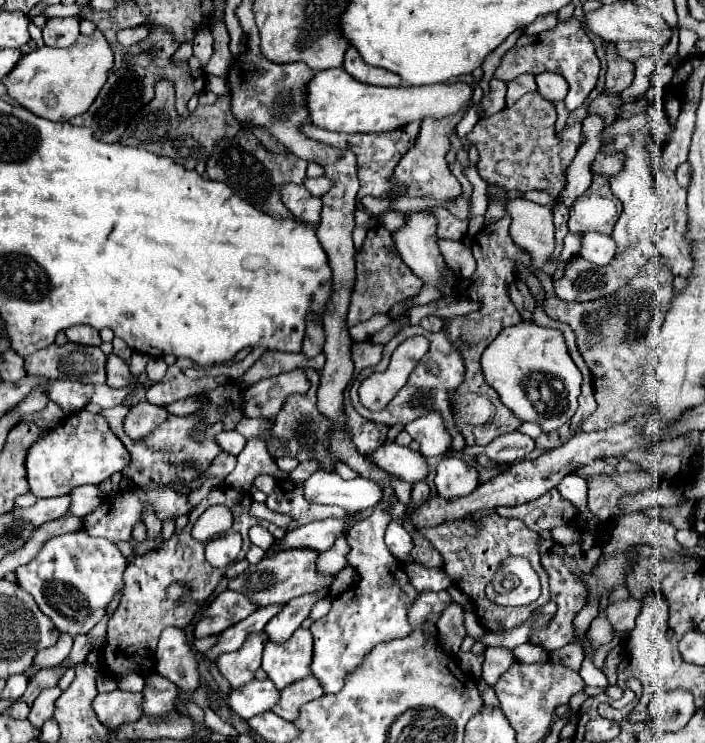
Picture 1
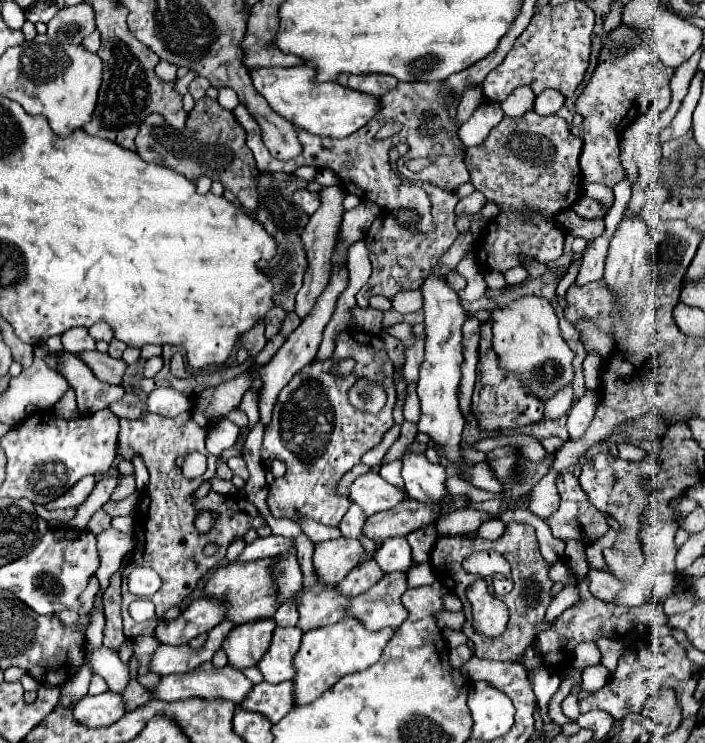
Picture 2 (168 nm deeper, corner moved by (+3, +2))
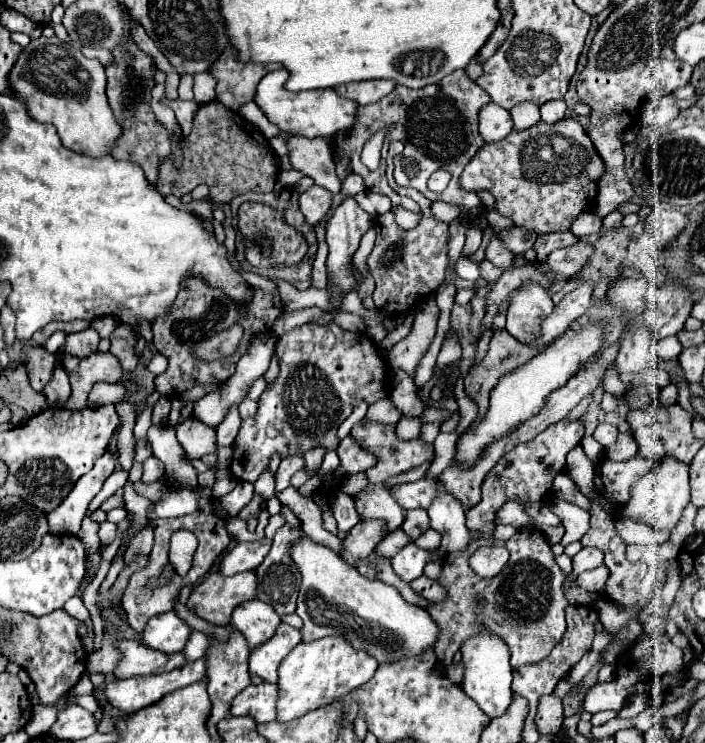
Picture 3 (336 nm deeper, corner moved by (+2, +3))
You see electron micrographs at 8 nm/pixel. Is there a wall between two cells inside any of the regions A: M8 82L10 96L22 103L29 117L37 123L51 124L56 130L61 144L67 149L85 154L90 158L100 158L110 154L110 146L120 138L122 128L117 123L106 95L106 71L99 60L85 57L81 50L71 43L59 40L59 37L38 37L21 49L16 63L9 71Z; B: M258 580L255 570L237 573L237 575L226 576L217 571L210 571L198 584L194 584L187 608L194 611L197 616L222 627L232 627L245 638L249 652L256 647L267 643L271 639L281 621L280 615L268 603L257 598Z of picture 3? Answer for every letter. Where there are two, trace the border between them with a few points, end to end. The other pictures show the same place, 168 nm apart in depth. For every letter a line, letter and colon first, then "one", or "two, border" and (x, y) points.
A: one
B: two, border (256, 598), (242, 602), (231, 613), (230, 625)

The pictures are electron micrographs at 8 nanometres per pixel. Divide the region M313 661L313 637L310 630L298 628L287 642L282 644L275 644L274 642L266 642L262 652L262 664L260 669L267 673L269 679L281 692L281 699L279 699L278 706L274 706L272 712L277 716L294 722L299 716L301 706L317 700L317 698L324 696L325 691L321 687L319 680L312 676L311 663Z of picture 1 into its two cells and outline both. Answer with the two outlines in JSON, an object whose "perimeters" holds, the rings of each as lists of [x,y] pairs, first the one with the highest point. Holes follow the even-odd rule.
{"perimeters":[[[[298,628],[287,642],[266,642],[260,669],[267,673],[278,690],[312,675],[313,637],[310,630]]],[[[312,675],[298,680],[298,682],[293,682],[280,692],[281,699],[279,699],[278,706],[274,706],[272,712],[288,722],[294,722],[297,719],[301,706],[311,702],[311,700],[317,700],[325,694],[319,680]]]]}

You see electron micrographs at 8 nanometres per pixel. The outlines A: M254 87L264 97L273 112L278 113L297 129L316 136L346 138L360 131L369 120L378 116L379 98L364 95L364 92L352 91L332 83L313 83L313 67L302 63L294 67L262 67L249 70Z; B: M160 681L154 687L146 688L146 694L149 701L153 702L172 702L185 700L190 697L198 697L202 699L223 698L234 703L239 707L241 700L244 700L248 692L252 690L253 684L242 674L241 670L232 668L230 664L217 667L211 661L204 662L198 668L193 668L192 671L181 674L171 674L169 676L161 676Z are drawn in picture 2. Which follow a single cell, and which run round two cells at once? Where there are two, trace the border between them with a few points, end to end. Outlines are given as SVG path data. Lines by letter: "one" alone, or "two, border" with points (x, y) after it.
A: one
B: one

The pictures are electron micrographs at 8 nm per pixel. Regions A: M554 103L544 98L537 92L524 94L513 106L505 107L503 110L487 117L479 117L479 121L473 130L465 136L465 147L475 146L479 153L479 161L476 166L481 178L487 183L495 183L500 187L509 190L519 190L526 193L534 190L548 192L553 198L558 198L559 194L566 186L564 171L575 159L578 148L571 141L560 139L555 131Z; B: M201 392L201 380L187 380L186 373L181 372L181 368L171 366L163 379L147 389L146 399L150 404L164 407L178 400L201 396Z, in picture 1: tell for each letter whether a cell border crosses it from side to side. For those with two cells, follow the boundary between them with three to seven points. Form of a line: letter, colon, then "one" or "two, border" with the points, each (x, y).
A: one
B: one

